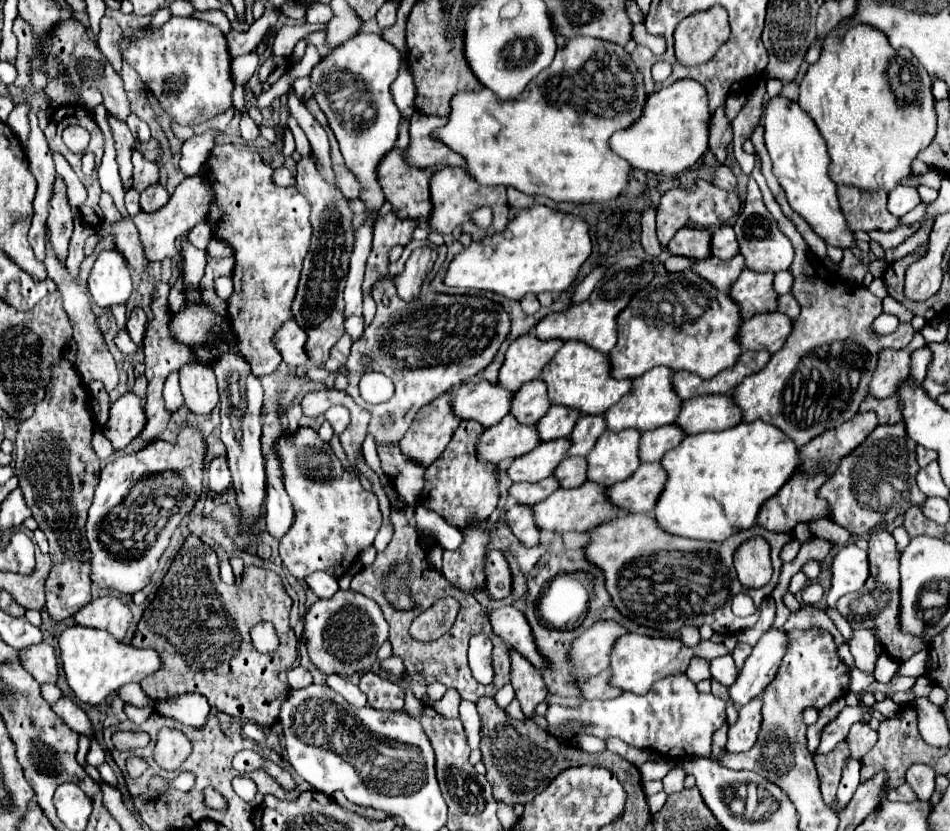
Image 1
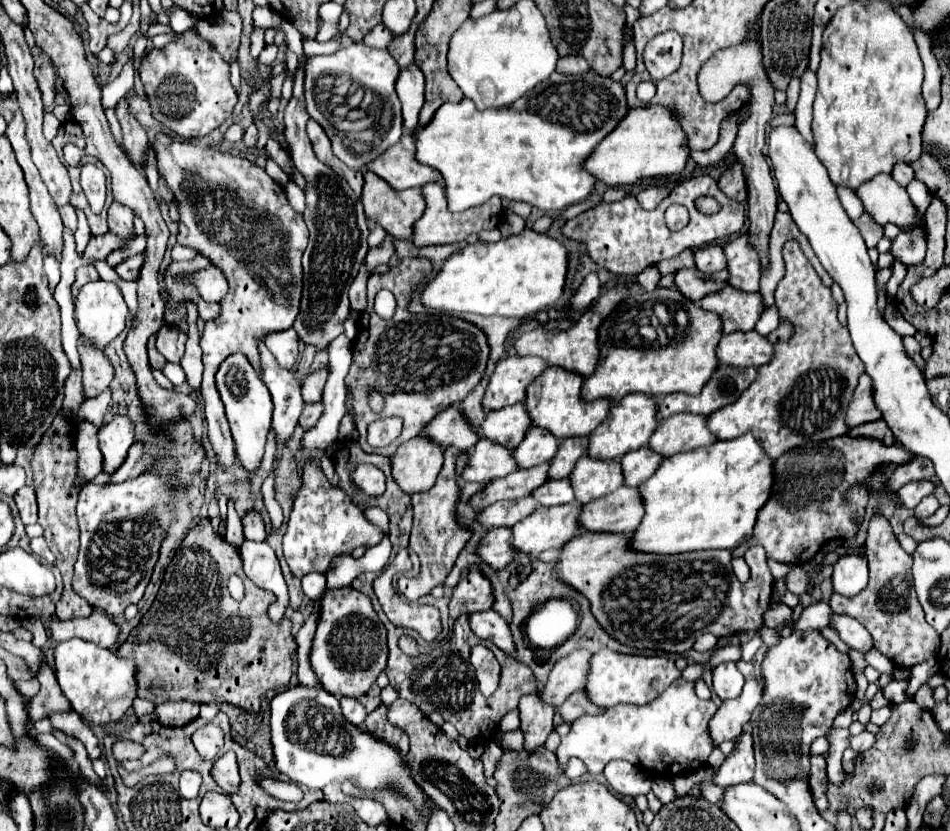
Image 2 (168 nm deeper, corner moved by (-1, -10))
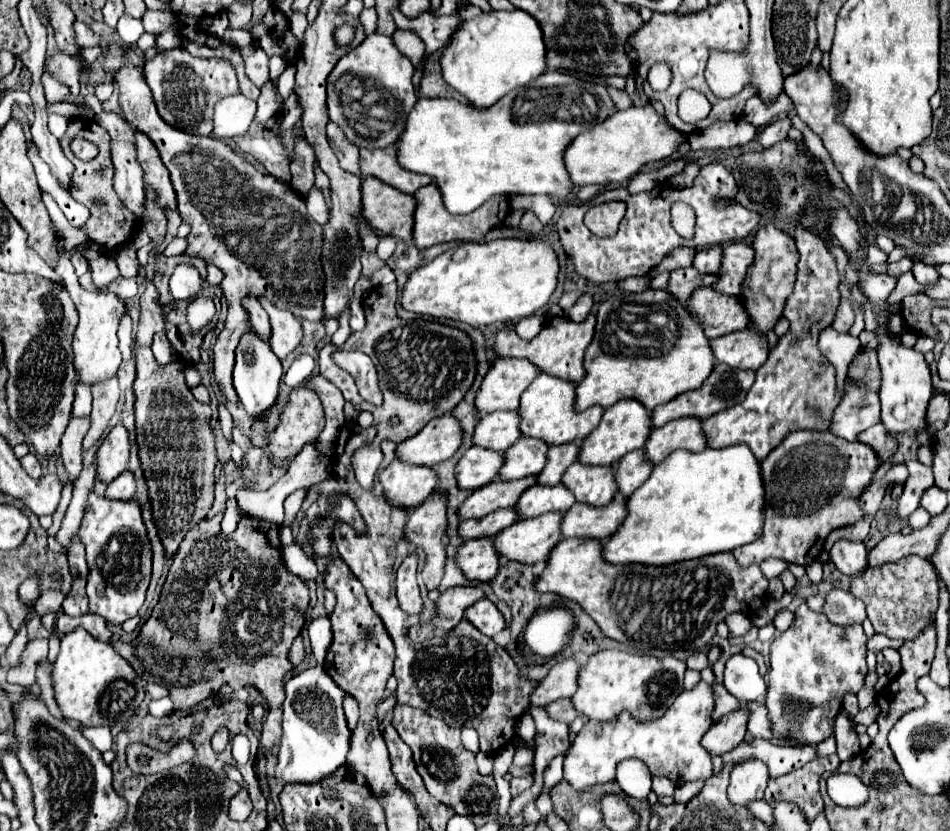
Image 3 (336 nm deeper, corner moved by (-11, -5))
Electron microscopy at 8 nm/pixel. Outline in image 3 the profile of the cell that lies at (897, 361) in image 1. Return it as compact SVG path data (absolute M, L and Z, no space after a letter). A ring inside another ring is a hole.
M861 384L845 392L839 408L835 410L831 432L845 440L855 440L859 432L877 422L881 422L879 396L875 390Z

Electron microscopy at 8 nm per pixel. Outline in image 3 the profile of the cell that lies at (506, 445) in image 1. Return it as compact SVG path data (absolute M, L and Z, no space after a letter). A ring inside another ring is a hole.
M473 446L465 452L455 468L457 484L465 490L477 490L497 478L499 468L503 466L505 452L495 452L491 448Z

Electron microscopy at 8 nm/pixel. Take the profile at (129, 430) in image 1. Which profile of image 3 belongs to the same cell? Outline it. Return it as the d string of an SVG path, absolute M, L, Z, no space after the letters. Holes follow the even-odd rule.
M123 424L109 430L97 450L97 478L111 482L119 472L127 468L129 462L129 436Z

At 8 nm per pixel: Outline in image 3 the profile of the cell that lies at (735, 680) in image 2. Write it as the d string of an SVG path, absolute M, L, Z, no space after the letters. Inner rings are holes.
M735 654L727 660L725 666L725 688L741 702L759 700L765 696L765 682L759 674L757 662L743 654Z

